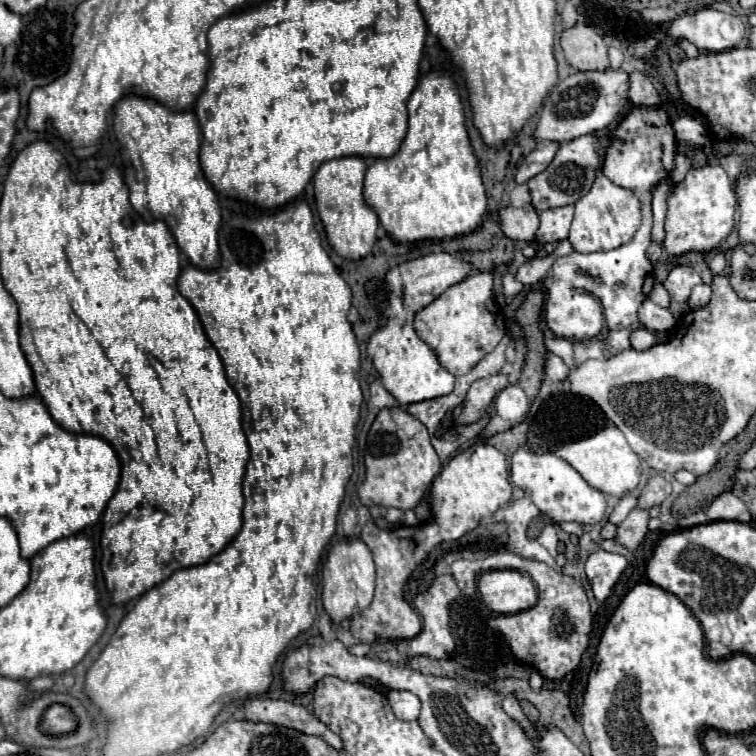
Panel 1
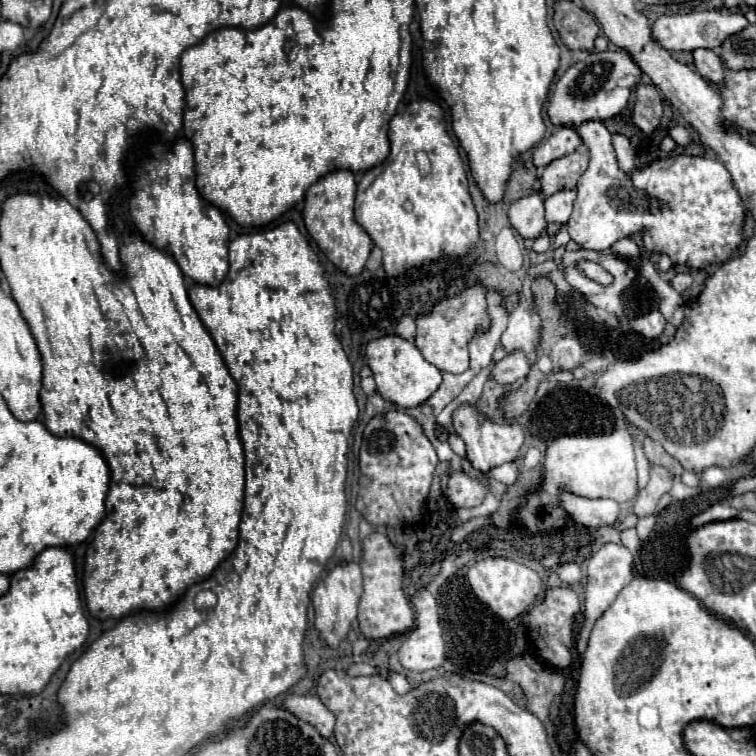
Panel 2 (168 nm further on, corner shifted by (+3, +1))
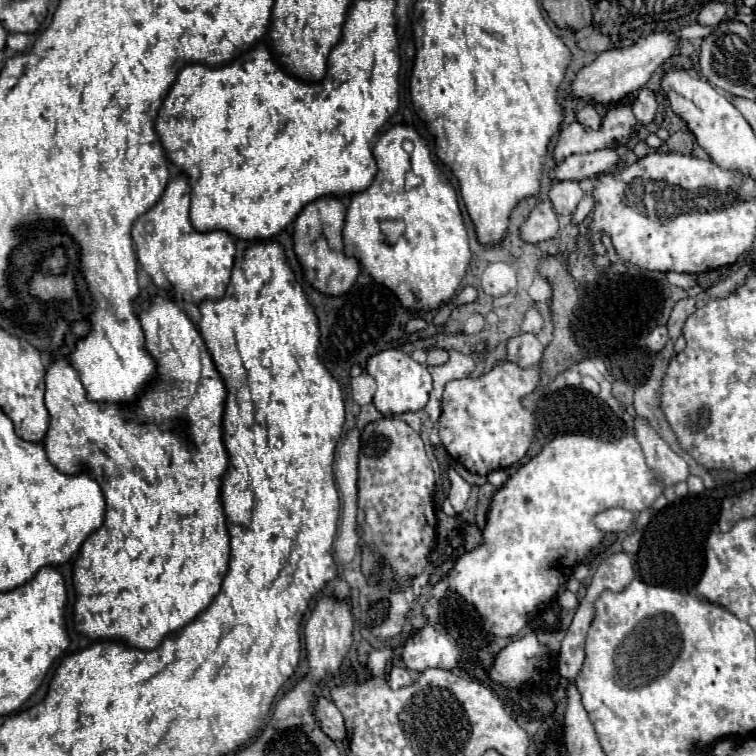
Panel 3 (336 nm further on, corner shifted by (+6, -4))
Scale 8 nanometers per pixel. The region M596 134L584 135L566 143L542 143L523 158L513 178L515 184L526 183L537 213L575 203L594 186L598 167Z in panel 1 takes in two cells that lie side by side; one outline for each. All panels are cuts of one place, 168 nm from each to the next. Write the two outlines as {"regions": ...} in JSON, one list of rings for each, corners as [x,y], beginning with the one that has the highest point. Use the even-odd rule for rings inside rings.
{"regions":[[[[596,134],[584,135],[573,141],[561,143],[548,167],[526,182],[532,196],[531,205],[537,213],[565,205],[575,206],[575,203],[594,186],[598,172],[596,167],[600,163],[598,152]]],[[[547,142],[532,150],[528,156],[523,158],[521,164],[517,166],[517,172],[515,172],[515,177],[513,178],[515,184],[522,185],[535,175],[538,175],[538,173],[544,171],[552,162],[552,159],[554,159],[559,147],[559,143]]]]}

